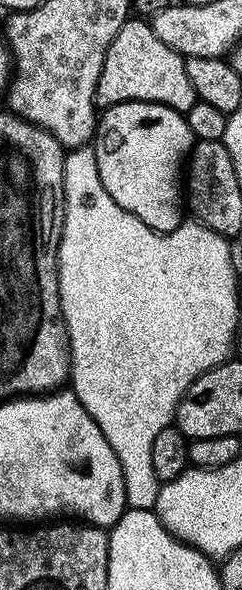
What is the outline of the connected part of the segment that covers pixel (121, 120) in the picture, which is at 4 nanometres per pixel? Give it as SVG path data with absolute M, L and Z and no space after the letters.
M123 102L117 106L110 106L99 115L94 135L94 149L98 160L98 176L102 176L102 184L106 188L106 192L110 192L110 196L123 210L138 216L138 220L142 220L142 224L146 224L151 230L155 230L156 233L170 234L186 218L186 198L182 193L182 171L186 166L188 151L192 149L193 145L194 137L190 127L188 127L185 115L179 114L176 110L171 110L168 106L163 106L157 102Z

